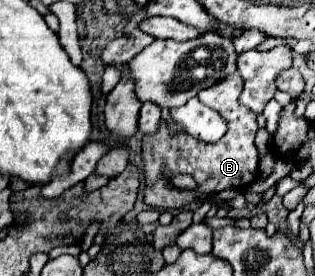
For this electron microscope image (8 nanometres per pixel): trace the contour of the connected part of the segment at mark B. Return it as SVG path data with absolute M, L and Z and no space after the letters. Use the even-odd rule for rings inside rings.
M234 73L234 75L228 75L228 77L220 79L218 83L214 83L212 87L198 93L198 99L204 105L208 105L210 109L218 111L228 123L228 131L218 143L214 143L214 145L200 143L186 132L170 135L164 121L162 121L160 131L156 135L144 137L144 141L142 141L142 161L144 161L144 179L146 179L144 203L148 207L180 209L180 207L196 201L196 195L200 195L200 193L220 193L226 189L248 187L256 179L256 175L258 175L258 149L254 145L254 137L258 131L258 123L256 123L256 115L238 103L240 83L242 83L240 75ZM162 165L170 167L170 171L174 171L174 173L192 175L194 181L198 183L198 191L168 187L166 185L168 179L164 179L160 173Z

